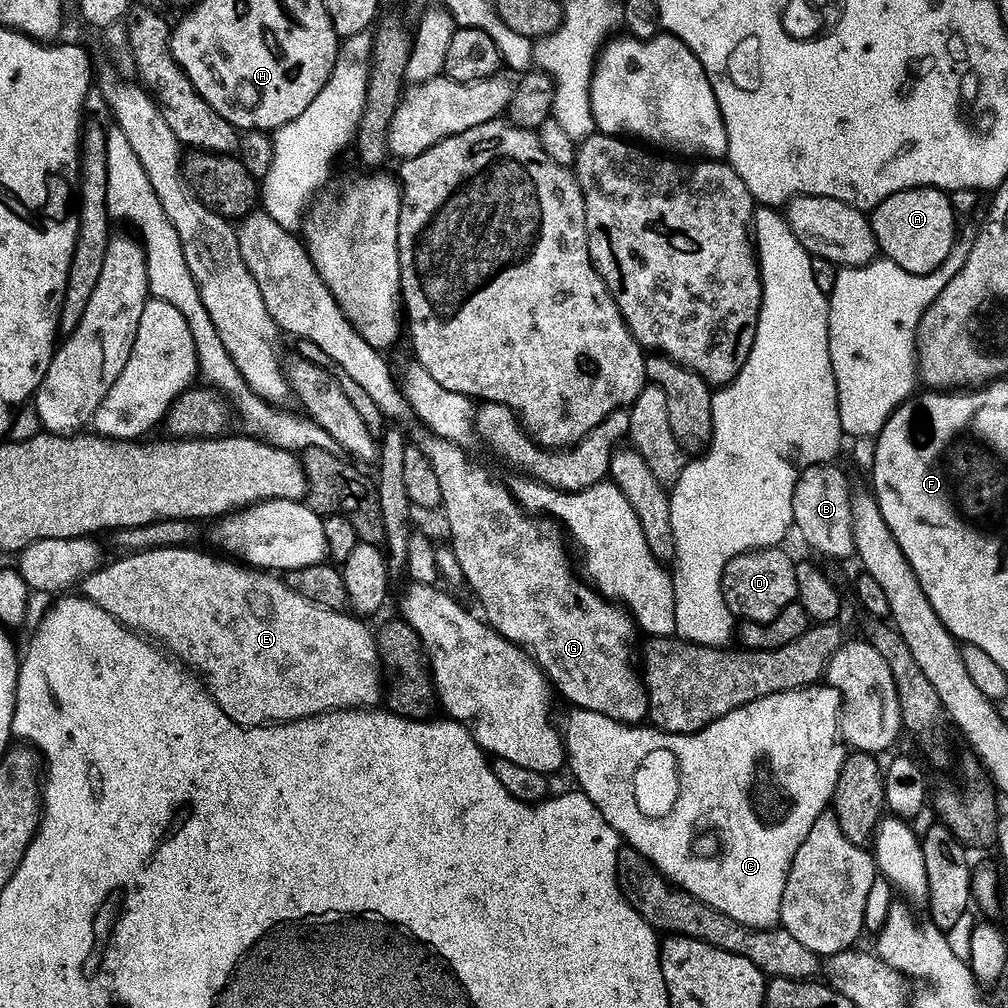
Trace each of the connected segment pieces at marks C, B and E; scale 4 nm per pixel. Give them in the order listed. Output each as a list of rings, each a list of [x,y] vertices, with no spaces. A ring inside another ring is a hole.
[[[827,686],[770,694],[730,710],[730,714],[710,722],[700,732],[663,732],[661,728],[623,724],[594,710],[575,706],[567,710],[568,717],[562,723],[567,771],[572,771],[575,787],[598,806],[598,814],[614,826],[621,841],[641,852],[667,880],[714,906],[714,910],[722,910],[722,914],[734,918],[734,922],[751,928],[777,927],[790,862],[806,834],[810,834],[814,818],[831,805],[838,774],[844,765],[846,745],[840,735],[842,701],[839,694]],[[654,752],[668,752],[672,756],[674,776],[676,784],[682,784],[682,796],[696,796],[696,800],[638,800],[636,776],[646,758]],[[761,754],[772,760],[772,768],[785,794],[793,798],[792,812],[788,812],[784,824],[777,828],[760,828],[756,816],[752,816],[752,808],[748,808],[752,760]]]
[[[835,463],[812,464],[798,478],[794,486],[792,499],[792,522],[795,531],[800,531],[800,536],[816,552],[824,556],[849,556],[854,552],[854,534],[852,533],[852,498],[853,489],[848,489],[848,476],[840,468],[835,468]]]
[[[177,546],[174,548],[146,548],[132,550],[121,560],[105,563],[80,581],[78,588],[85,600],[93,600],[106,614],[115,616],[120,623],[143,634],[147,639],[163,646],[179,663],[187,666],[208,689],[209,696],[236,724],[243,728],[259,728],[266,724],[283,724],[289,720],[301,720],[307,716],[317,716],[323,712],[337,712],[339,708],[371,708],[382,700],[382,673],[380,655],[376,649],[376,637],[373,629],[367,628],[363,619],[347,611],[335,612],[329,608],[294,594],[290,586],[279,575],[268,570],[257,570],[240,562],[233,562],[219,555],[211,556],[208,552],[199,552],[196,546]]]

